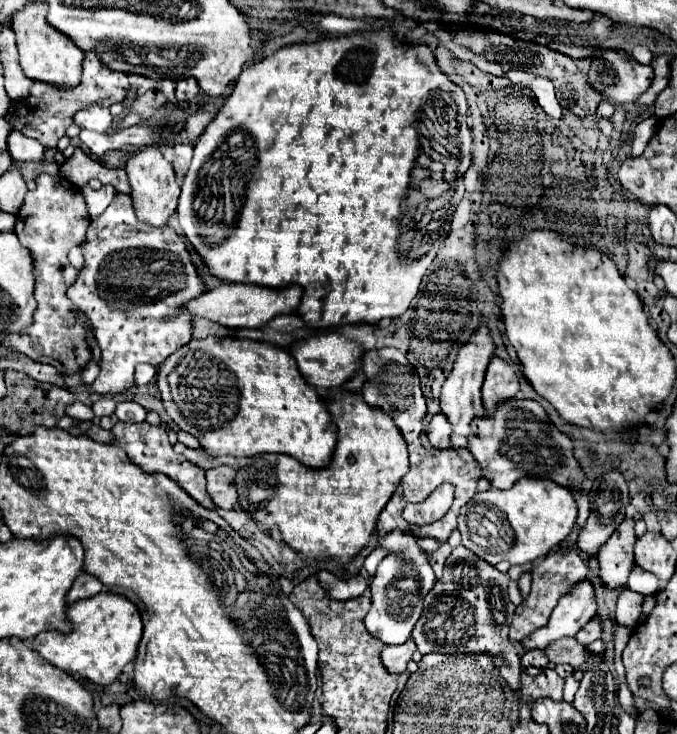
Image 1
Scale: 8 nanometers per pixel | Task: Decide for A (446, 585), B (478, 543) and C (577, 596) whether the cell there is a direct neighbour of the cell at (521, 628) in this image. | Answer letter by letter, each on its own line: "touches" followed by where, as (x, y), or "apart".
A: touches (510, 623)
B: touches (548, 554)
C: touches (548, 620)

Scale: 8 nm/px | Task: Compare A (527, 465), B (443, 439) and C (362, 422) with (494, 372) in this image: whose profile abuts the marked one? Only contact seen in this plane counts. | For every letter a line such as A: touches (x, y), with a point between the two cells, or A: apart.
A: touches (500, 402)
B: apart
C: apart

